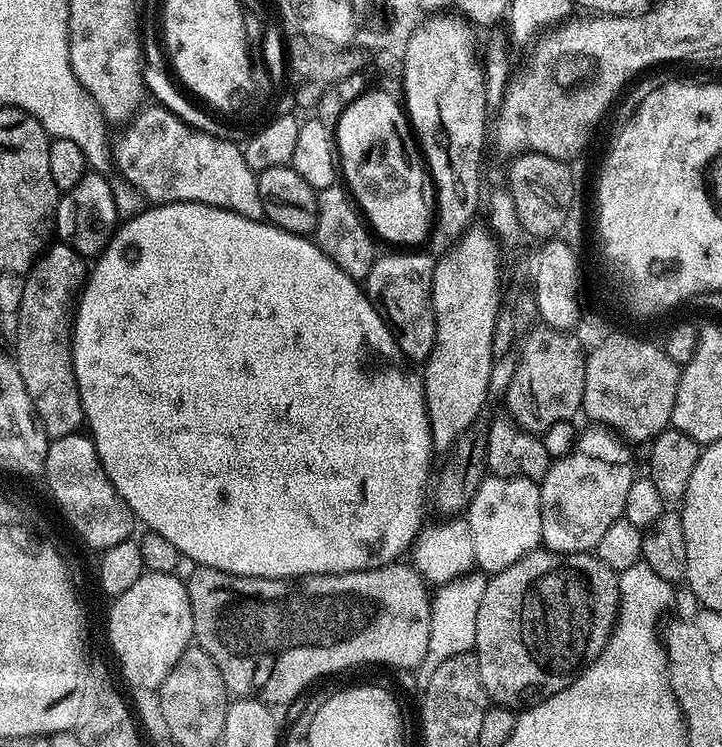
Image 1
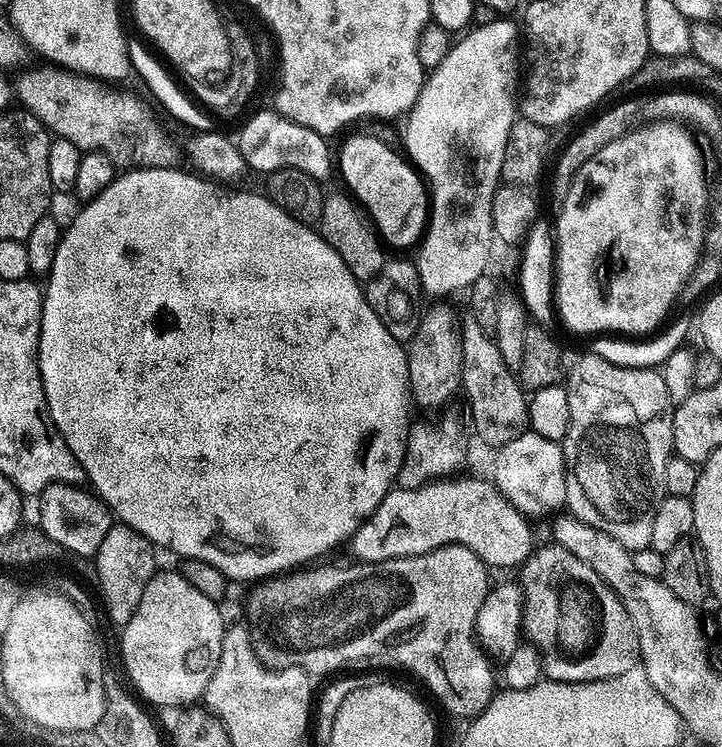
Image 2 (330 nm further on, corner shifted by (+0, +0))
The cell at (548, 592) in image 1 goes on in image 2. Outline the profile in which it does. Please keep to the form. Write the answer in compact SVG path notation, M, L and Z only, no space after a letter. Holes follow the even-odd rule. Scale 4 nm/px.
M548 542L545 548L537 547L519 569L518 582L523 588L525 606L523 631L541 651L544 659L544 676L549 680L561 680L567 684L588 684L591 680L605 680L626 674L626 670L637 667L640 660L640 643L636 637L636 627L632 625L632 615L624 608L624 603L616 591L582 558L574 558L570 550L561 544Z

